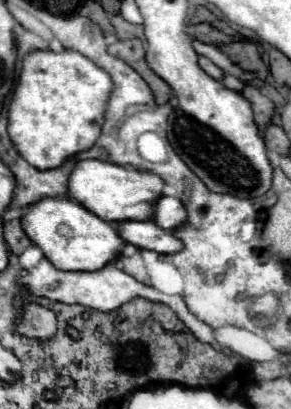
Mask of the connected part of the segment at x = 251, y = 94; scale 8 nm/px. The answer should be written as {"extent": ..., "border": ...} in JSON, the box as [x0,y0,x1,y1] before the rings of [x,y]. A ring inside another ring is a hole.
{"extent":[239,84,275,136],"border":[[[245,84],[243,90],[239,90],[239,94],[249,100],[251,108],[253,108],[255,124],[257,124],[257,128],[259,128],[259,134],[265,136],[265,130],[267,130],[267,126],[271,124],[271,118],[273,118],[273,114],[275,114],[275,104],[273,104],[267,96],[263,96],[257,88],[253,88],[251,84]]]}

